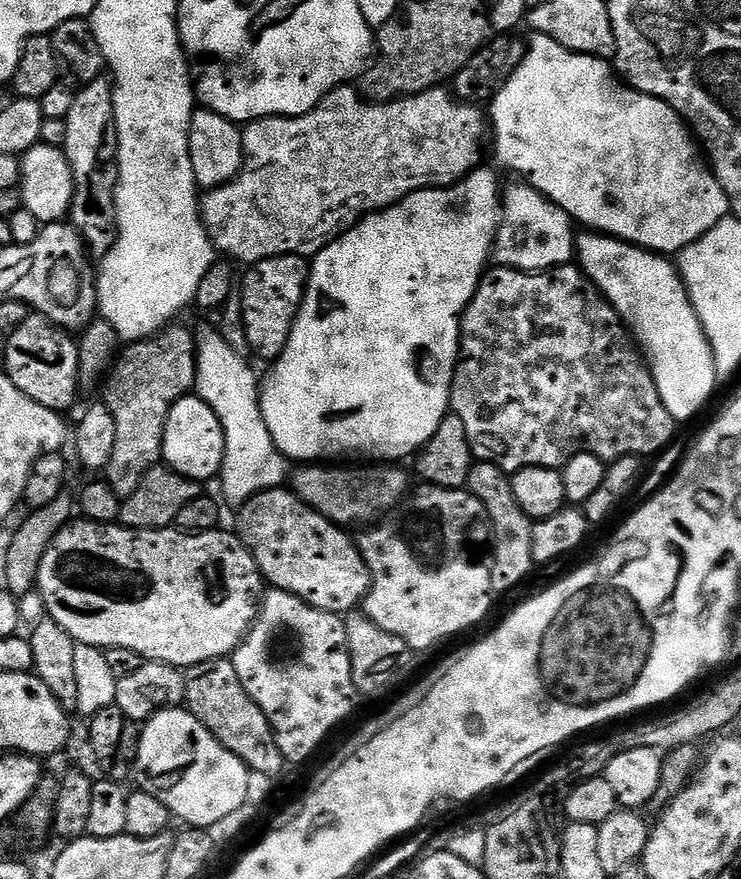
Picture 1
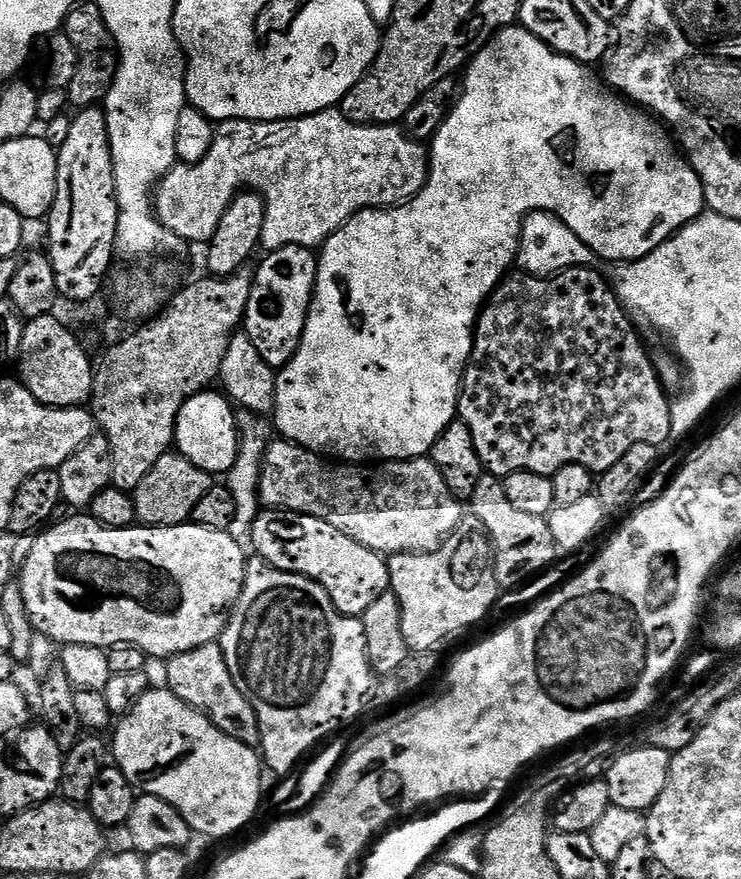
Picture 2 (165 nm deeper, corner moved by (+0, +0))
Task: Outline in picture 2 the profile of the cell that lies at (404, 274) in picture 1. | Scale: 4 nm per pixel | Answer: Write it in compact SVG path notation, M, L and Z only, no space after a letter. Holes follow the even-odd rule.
M509 26L500 29L475 56L472 57L467 65L466 71L463 73L464 84L462 80L462 91L456 97L456 103L453 104L448 117L442 122L442 126L432 137L430 141L430 159L428 161L428 181L424 183L424 188L417 196L404 201L403 204L397 204L391 208L365 208L364 211L352 217L344 227L338 229L335 234L325 240L318 252L318 263L316 266L316 290L312 297L312 305L308 311L306 318L306 326L302 334L302 342L298 346L298 350L294 354L292 361L279 369L276 374L276 407L274 409L274 417L276 416L276 424L274 420L274 428L277 433L285 440L291 440L294 444L300 444L303 448L309 448L312 452L318 452L321 456L329 457L337 462L387 462L390 460L419 460L427 457L431 453L434 442L438 442L438 438L442 434L442 430L446 430L446 426L450 426L453 420L457 419L458 409L460 406L460 386L464 383L464 369L468 366L468 360L472 357L472 338L476 331L476 322L480 319L480 309L488 303L488 297L492 295L494 289L500 285L500 281L509 275L510 269L516 264L516 255L520 249L520 235L522 234L522 226L524 219L531 212L550 212L566 225L570 230L574 230L574 234L578 234L578 238L582 238L582 242L586 242L586 246L590 246L590 250L601 261L612 260L611 262L627 262L629 260L637 260L646 254L650 254L658 246L662 246L662 242L666 242L672 235L679 232L681 228L695 220L697 216L705 211L704 203L704 187L700 181L699 174L692 169L688 163L683 151L678 147L677 141L667 136L665 125L659 119L653 118L645 109L637 106L635 103L629 102L623 95L617 94L599 75L592 73L593 69L587 64L580 64L576 60L564 56L560 52L556 52L549 44L543 44L541 40L533 32L527 32L519 26Z

